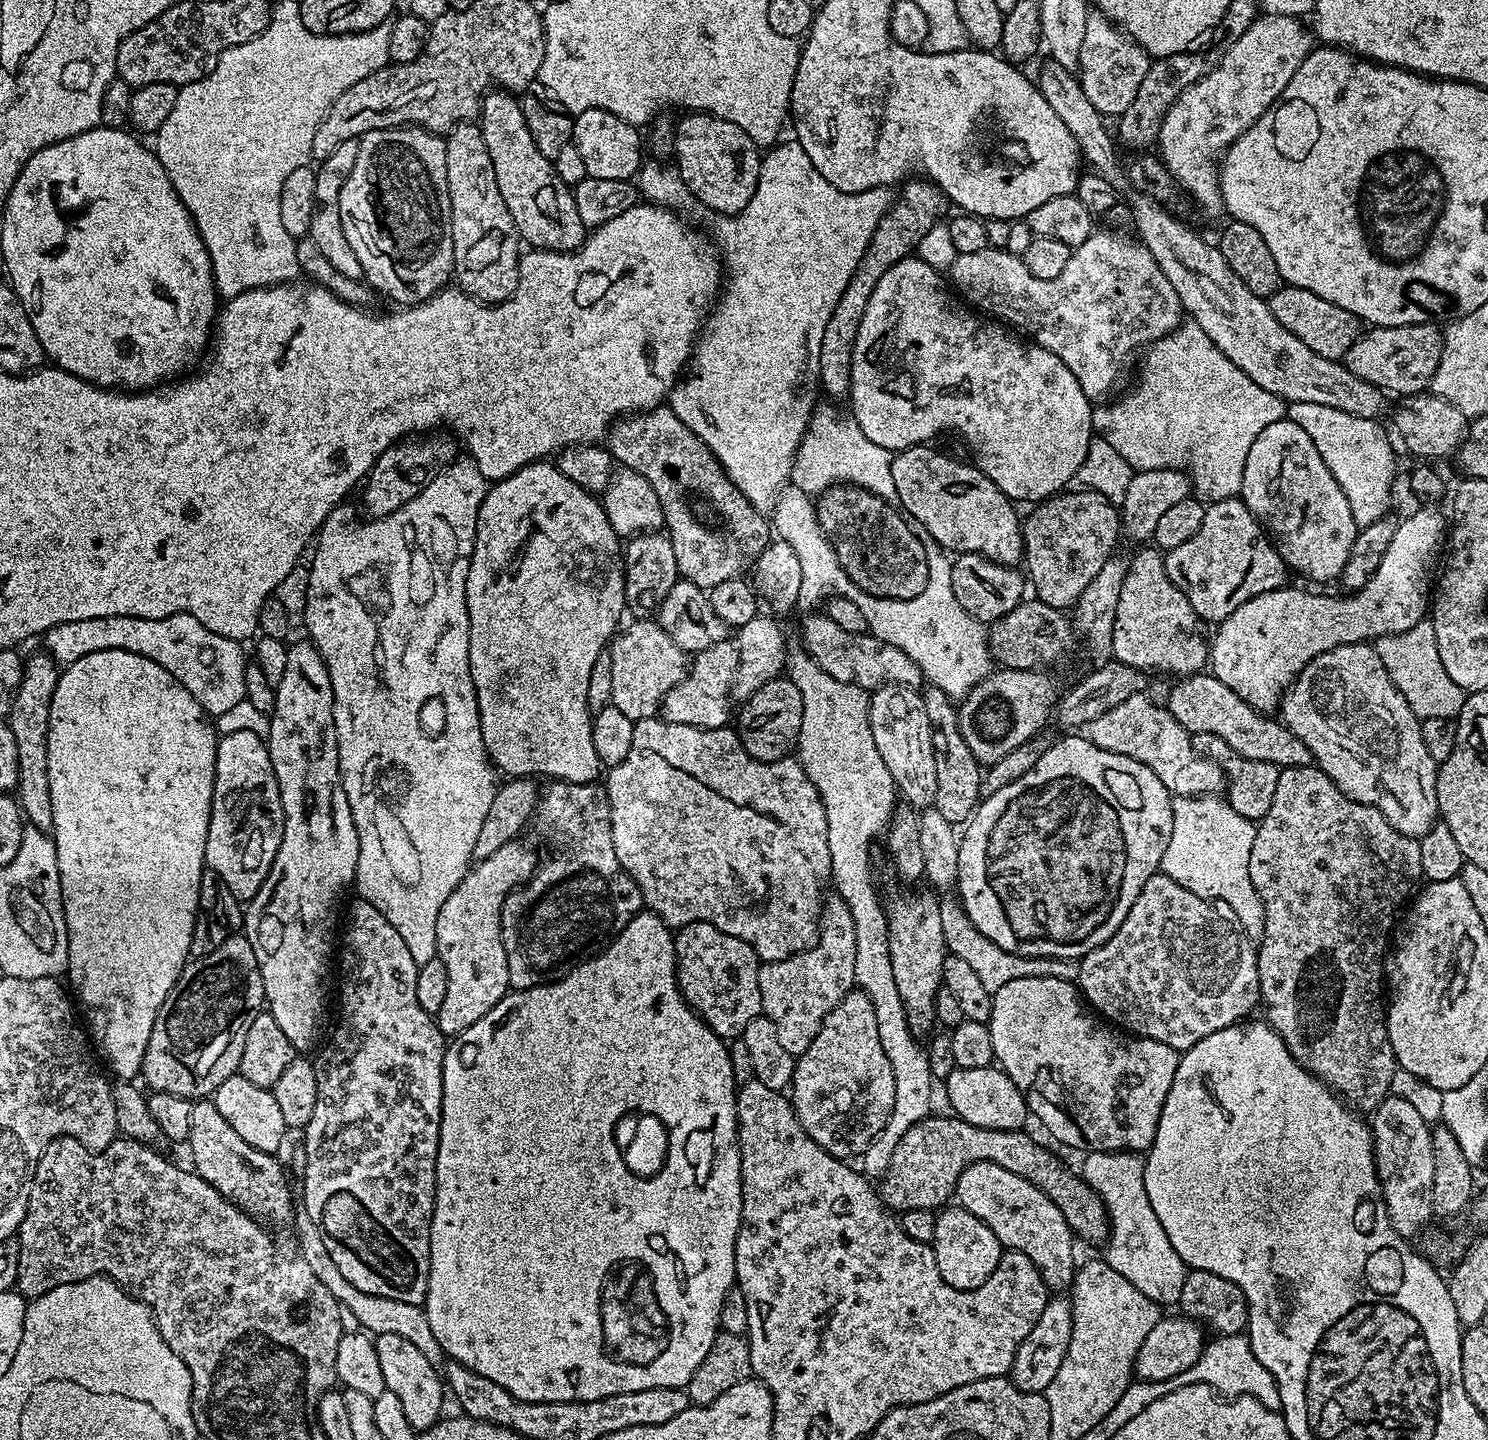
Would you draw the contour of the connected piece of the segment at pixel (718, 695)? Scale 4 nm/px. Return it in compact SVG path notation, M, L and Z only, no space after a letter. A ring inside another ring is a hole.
M731 639L718 642L710 646L710 650L702 650L691 657L690 667L685 676L664 696L660 704L659 715L666 722L678 722L682 726L698 726L699 728L723 728L728 721L728 704L730 705L730 693L732 684L736 680L738 670L738 650Z

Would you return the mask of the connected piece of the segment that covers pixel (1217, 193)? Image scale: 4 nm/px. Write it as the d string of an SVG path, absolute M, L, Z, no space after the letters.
M1257 15L1250 30L1246 30L1246 34L1238 38L1238 42L1229 46L1218 66L1214 66L1210 74L1194 82L1194 86L1187 88L1164 115L1164 120L1160 123L1158 155L1173 181L1179 187L1181 184L1192 195L1192 200L1200 207L1202 215L1216 216L1224 212L1224 199L1220 189L1220 162L1224 159L1224 153L1243 132L1250 130L1250 126L1258 122L1258 118L1262 118L1262 114L1272 106L1282 90L1286 90L1290 78L1294 78L1294 70L1302 66L1302 62L1312 51L1314 36L1309 29L1309 33L1304 29L1304 22L1295 16Z

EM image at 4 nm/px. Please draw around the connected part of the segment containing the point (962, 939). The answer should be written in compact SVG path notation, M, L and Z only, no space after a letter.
M941 899L940 909L942 910L942 934L945 949L951 955L963 958L973 968L974 974L978 974L982 986L986 986L986 990L990 993L1002 990L1002 986L1006 986L1006 982L1014 982L1014 978L1038 978L1049 974L1068 974L1071 968L1073 971L1074 964L1071 960L1045 960L1042 956L1019 956L990 942L990 938L983 936L972 925L968 915L964 913L964 906L959 899Z

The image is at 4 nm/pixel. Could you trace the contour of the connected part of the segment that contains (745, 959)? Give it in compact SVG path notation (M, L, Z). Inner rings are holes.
M690 922L674 936L676 942L676 985L688 1007L721 1038L743 1037L746 1025L764 1010L762 990L758 990L758 970L762 963L752 947L734 934L718 930L710 922Z

